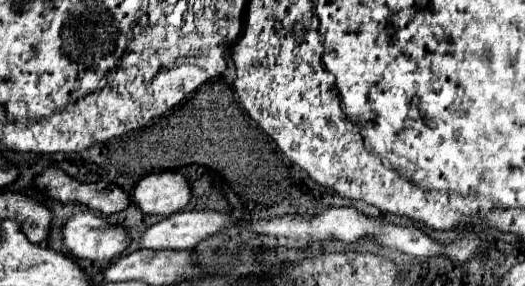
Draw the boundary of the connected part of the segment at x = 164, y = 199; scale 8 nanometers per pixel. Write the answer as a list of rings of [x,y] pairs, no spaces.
[[[178,171],[152,173],[134,185],[132,201],[148,217],[168,217],[188,205],[190,187]]]

